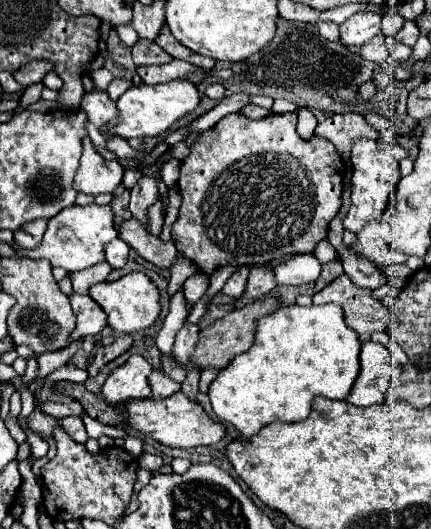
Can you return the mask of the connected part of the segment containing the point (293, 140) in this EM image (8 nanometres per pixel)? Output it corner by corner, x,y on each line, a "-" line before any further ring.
296,112
268,114
262,120
250,120
250,118
244,118
242,114
230,114
230,116
224,116
214,128
202,132
202,136
192,144
188,158
182,160
182,172
180,172
180,178
178,178
178,188
180,188
180,194
182,194
182,206
180,206
180,212
178,212
178,220
172,226
172,238
176,242
178,252
182,252
190,260
194,260
204,274
210,276
212,270
216,270
220,266
226,266
226,264
266,264
266,262
272,262
276,258
314,252
316,244
326,238
328,224
338,214
338,210
342,206
344,162
342,162
342,156
338,154
336,146
330,140
326,140
322,136
316,136
316,134
310,140
304,140
304,138
300,138
300,134
296,130
296,124
298,124
298,114

